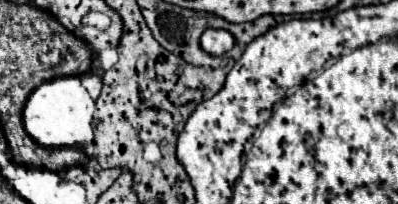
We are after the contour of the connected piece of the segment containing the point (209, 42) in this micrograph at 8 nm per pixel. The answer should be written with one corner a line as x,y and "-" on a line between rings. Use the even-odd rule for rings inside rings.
207,28
201,36
201,48
213,56
221,56
223,52
231,50
235,44
235,38
231,32
227,30
215,30
215,28

